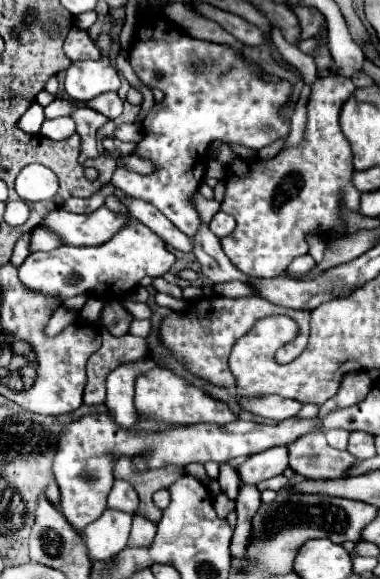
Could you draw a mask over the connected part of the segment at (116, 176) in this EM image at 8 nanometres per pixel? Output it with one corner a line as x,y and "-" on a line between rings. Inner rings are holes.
155,21
155,25
151,25
151,23
139,23
137,37
135,37
133,47
131,47
131,51
129,51
129,61
131,61
131,67
135,69
137,77
139,77
147,87
161,89
161,91
165,93
163,103
161,103
161,105
155,105
155,107
147,113
147,117
145,117
145,121
143,121
143,139
141,139
141,141
135,145
135,149
129,153
129,155
137,155
139,159
151,161
151,163
155,165
155,171
149,173
149,175
135,173
135,171
131,171
131,169
125,165
125,157
129,157
129,155
123,155
121,159
117,159
117,169
115,169
115,173
113,173
111,183
115,185
117,189
125,191
127,195
139,197
139,199
143,199
143,201
155,205
177,229
181,229
181,231
183,231
185,235
189,235
189,237
195,237
195,233
197,233
197,229
199,229
199,225
201,225
201,217
199,217
199,213
197,213
197,209
195,209
195,205
193,205
193,195
199,193
199,185
201,185
201,181
203,181
203,177
205,177
211,143
213,143
213,141
239,143
239,145
243,145
243,147
247,147
247,149
259,151
259,149
263,149
263,147
267,147
267,145
271,145
271,143
275,143
275,141
279,141
279,139
285,139
285,137
289,135
289,123
287,123
287,119
281,115
281,111
283,111
283,107
289,103
291,97
285,97
285,81
279,81
279,83
265,83
265,81
261,81
261,79
257,77
259,67
255,67
253,63
249,63
249,61
243,59
243,57
237,57
235,51
229,49
227,45
217,45
217,43
203,41
203,39
193,39
193,37
189,37
189,35
185,35
185,33
179,33
179,29
177,29
173,23
169,23
169,21
-
155,73
163,73
163,77
161,77
161,79
155,79

